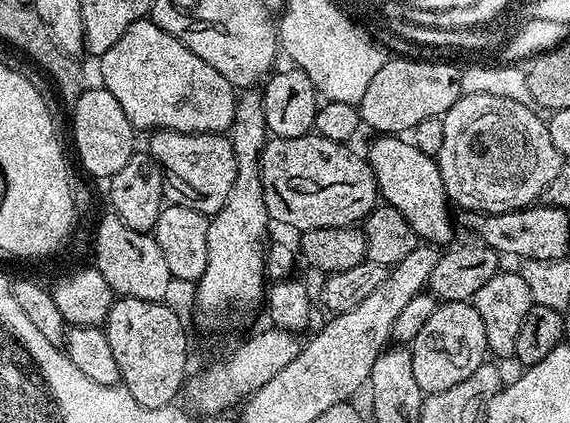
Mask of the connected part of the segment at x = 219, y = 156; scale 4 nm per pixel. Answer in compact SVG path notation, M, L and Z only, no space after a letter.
M179 131L149 132L150 147L148 154L153 157L158 168L162 170L164 181L164 199L167 204L176 207L196 209L200 214L213 217L232 193L232 181L236 181L236 153L232 153L229 138L222 133L180 133Z

